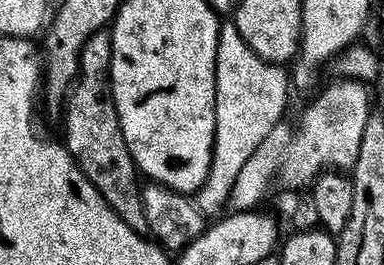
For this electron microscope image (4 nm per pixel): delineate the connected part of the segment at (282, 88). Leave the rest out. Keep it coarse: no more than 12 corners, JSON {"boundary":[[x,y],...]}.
{"boundary":[[221,23],[216,137],[194,193],[219,217],[242,166],[285,119],[290,76]]}

